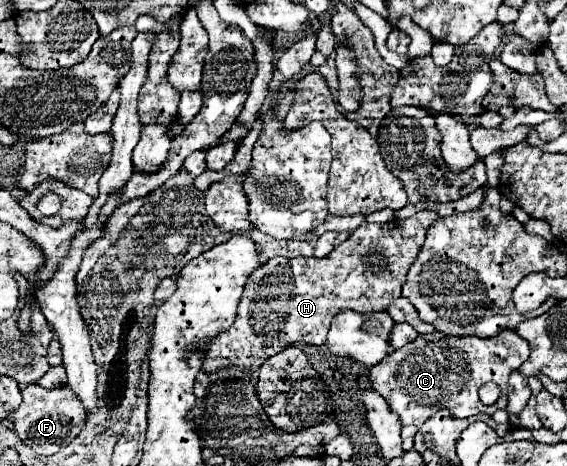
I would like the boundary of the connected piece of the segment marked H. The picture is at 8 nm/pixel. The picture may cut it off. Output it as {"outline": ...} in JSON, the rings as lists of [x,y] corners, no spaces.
{"outline":[[[419,211],[409,219],[393,219],[383,225],[363,221],[347,241],[323,259],[269,259],[251,273],[237,307],[235,323],[201,349],[205,353],[201,369],[205,373],[217,373],[233,365],[255,373],[261,369],[265,359],[295,343],[325,345],[331,319],[341,309],[353,309],[359,313],[387,311],[391,301],[401,295],[405,275],[433,221],[433,211]]]}

